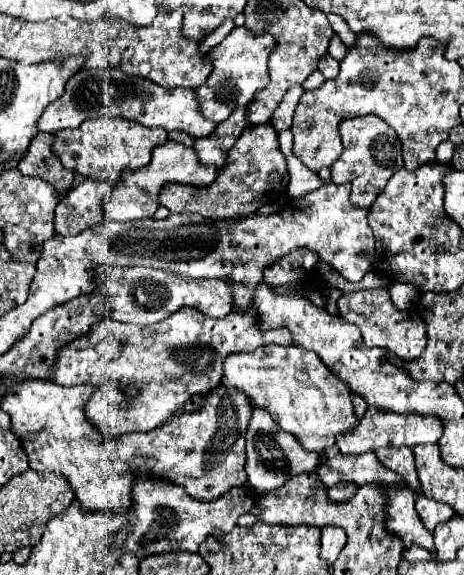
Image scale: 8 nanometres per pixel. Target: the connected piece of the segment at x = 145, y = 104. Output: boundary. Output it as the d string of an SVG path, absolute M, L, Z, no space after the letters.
M118 67L108 69L80 69L66 85L66 93L46 107L38 119L38 131L56 133L62 129L76 129L84 119L92 117L124 117L138 121L144 127L162 127L166 131L184 131L192 137L210 135L216 129L214 121L204 119L196 101L194 89L166 89L150 79L128 77Z

